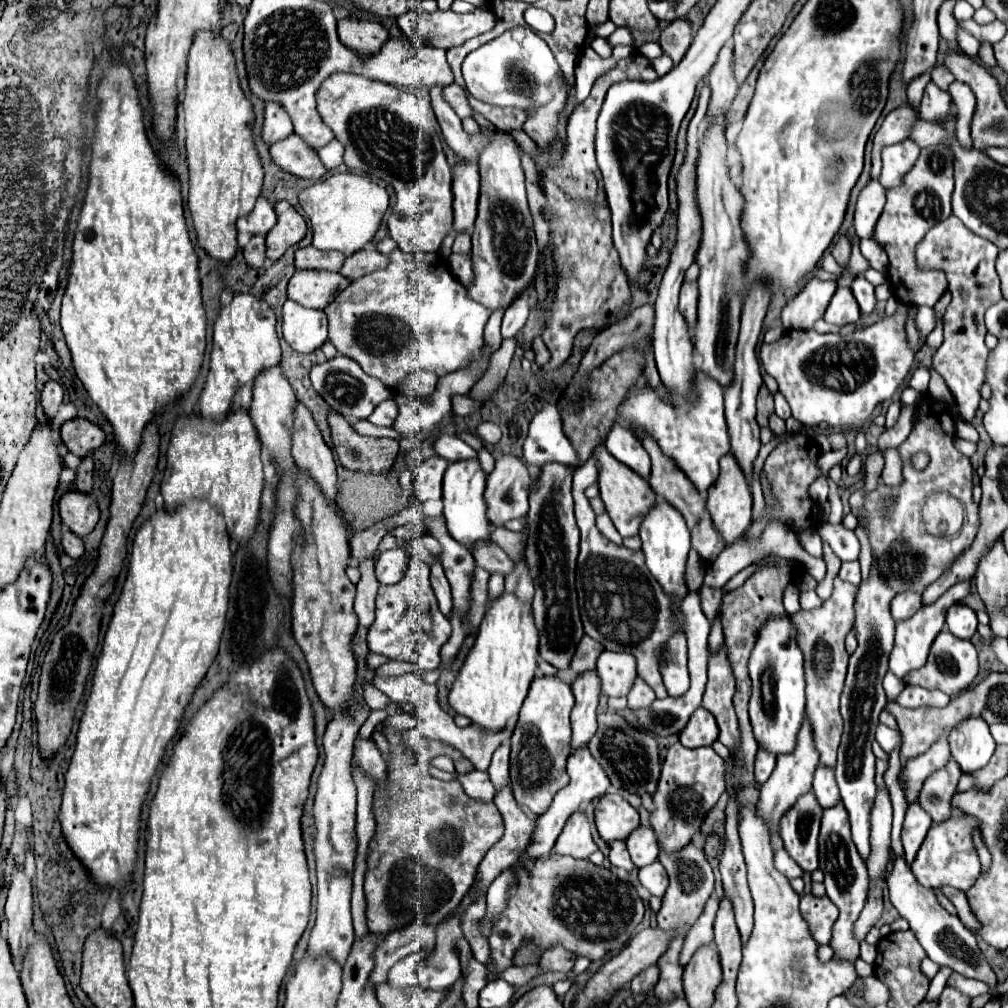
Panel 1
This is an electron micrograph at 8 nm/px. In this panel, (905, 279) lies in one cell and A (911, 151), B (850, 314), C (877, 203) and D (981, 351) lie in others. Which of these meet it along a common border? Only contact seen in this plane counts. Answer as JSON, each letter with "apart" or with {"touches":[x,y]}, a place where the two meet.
{"A":{"touches":[907,173]},"B":"apart","C":{"touches":[880,214]},"D":{"touches":[932,268]}}

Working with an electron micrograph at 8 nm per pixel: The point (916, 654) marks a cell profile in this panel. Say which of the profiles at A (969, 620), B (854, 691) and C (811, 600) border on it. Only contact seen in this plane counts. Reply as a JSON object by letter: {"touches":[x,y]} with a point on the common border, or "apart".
{"A":{"touches":[946,612]},"B":{"touches":[892,646]},"C":"apart"}

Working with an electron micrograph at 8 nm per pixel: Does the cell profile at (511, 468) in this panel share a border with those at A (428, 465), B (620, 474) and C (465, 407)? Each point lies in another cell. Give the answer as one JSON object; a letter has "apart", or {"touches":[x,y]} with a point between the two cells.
{"A":"apart","B":"apart","C":"apart"}

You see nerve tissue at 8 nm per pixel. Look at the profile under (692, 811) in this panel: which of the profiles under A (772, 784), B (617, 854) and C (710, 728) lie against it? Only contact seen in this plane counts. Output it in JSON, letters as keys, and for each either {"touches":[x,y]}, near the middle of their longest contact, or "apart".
{"A":"apart","B":"apart","C":{"touches":[691,747]}}

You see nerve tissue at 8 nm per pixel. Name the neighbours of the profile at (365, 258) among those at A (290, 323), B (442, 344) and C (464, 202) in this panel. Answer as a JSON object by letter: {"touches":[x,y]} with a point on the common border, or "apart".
{"A":"apart","B":{"touches":[373,271]},"C":"apart"}

